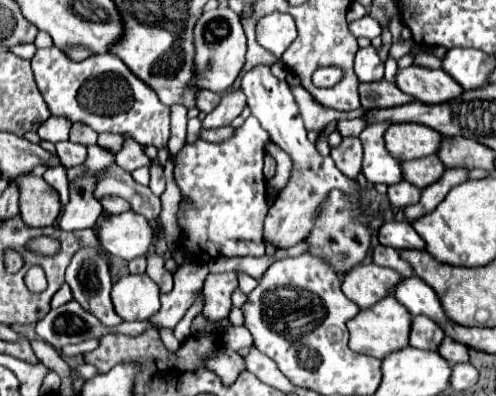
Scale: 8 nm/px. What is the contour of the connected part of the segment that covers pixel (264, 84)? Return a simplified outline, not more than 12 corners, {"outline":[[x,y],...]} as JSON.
{"outline":[[256,66],[242,78],[252,116],[292,160],[264,220],[276,248],[306,240],[330,190],[362,186],[306,138],[288,82]]}

